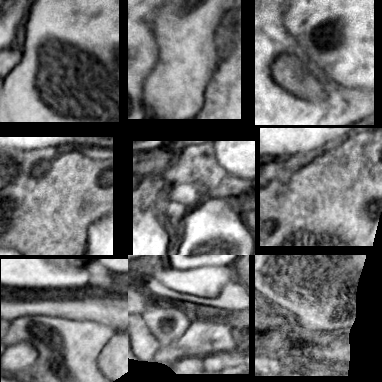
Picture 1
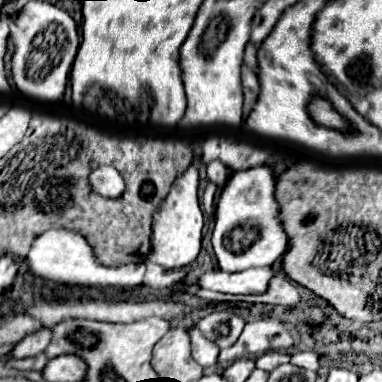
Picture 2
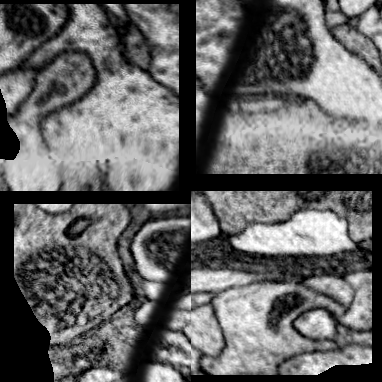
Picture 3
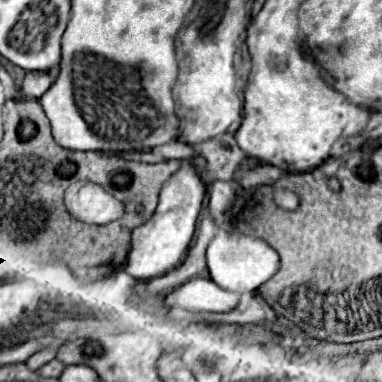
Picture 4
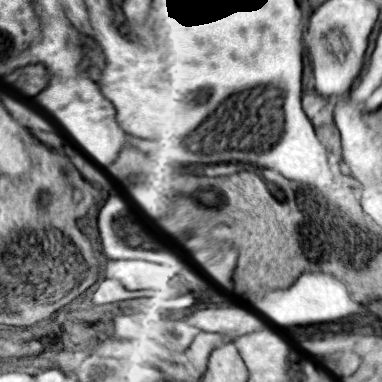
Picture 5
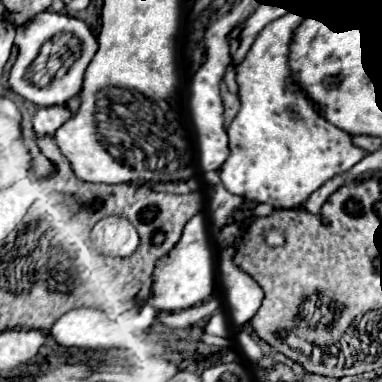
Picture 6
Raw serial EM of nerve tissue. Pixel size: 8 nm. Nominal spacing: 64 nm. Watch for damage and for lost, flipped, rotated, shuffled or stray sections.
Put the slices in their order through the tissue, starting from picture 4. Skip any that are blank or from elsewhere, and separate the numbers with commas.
4, 6, 2, 1, 5, 3

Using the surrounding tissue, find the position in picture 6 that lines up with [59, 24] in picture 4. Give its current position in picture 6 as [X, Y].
[82, 58]

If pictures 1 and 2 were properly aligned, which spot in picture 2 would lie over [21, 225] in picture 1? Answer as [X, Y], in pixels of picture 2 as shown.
[86, 204]

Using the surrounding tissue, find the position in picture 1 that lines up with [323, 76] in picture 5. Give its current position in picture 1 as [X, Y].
[2, 33]

